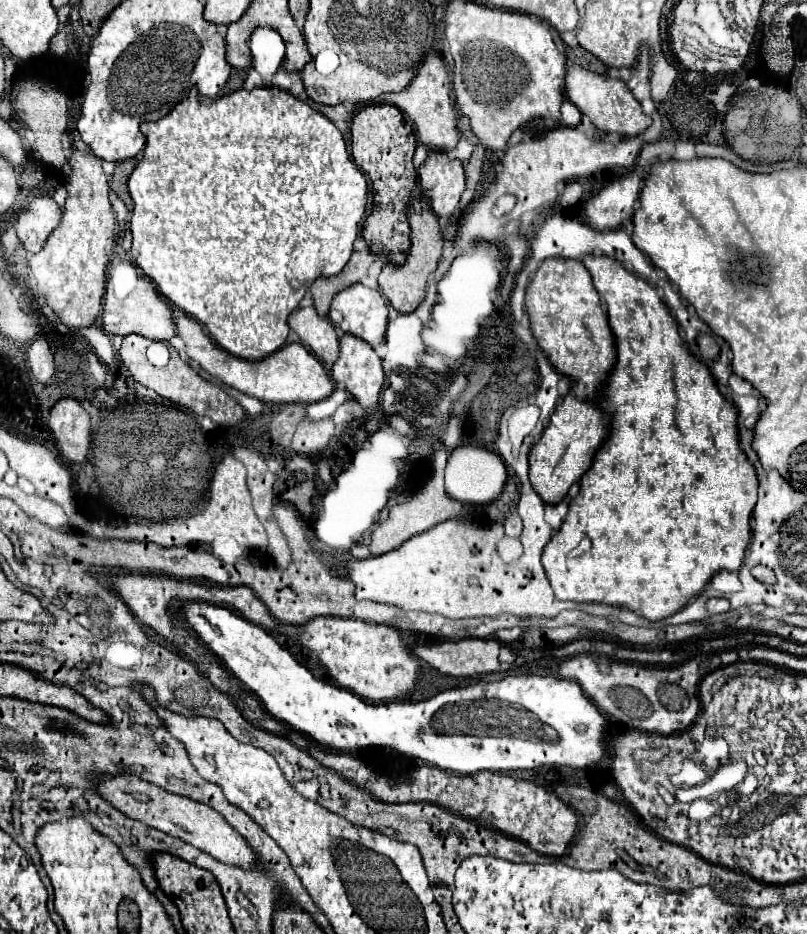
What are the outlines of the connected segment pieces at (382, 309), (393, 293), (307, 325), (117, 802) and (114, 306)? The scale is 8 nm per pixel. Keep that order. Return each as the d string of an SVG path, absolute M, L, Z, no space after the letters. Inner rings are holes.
M355 284L339 292L333 298L331 308L343 314L343 322L337 324L343 332L359 336L371 348L383 344L387 330L387 304L379 290Z
M423 204L423 214L411 214L409 216L409 224L411 224L411 248L409 248L409 258L403 266L393 266L393 264L385 264L383 272L379 276L379 286L383 296L389 300L389 304L399 312L407 312L411 314L421 300L425 298L425 284L427 278L435 272L437 262L441 258L443 252L443 238L441 232L437 228L437 218L435 214L431 214L429 204Z
M299 308L295 310L289 320L289 328L297 332L301 338L301 344L307 346L321 362L331 366L339 356L339 336L335 332L335 326L321 318L315 308Z
M103 776L103 780L99 780L97 784L97 792L103 794L103 798L107 802L111 802L117 810L121 810L123 814L127 814L133 820L145 822L151 828L157 828L165 834L177 836L183 842L211 854L215 860L223 862L223 864L231 864L231 866L239 866L245 870L253 870L259 866L259 858L257 852L251 848L251 844L211 806L195 802L191 798L179 796L179 794L171 794L159 786L153 786L141 778L135 776Z
M113 258L107 270L107 278L111 278L107 282L107 294L109 292L115 294L115 296L105 296L103 302L101 324L107 334L119 334L119 336L141 334L149 340L161 340L161 342L167 342L177 334L173 322L173 308L169 306L167 298L159 294L155 282L149 280L143 272L139 272L133 262L129 262L127 258Z

